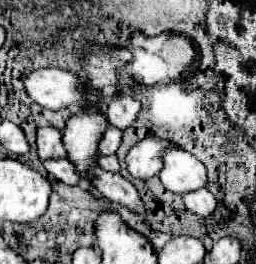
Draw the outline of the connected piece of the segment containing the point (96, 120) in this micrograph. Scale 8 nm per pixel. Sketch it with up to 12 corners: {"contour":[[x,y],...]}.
{"contour":[[95,107],[67,121],[63,143],[81,179],[107,121]]}

